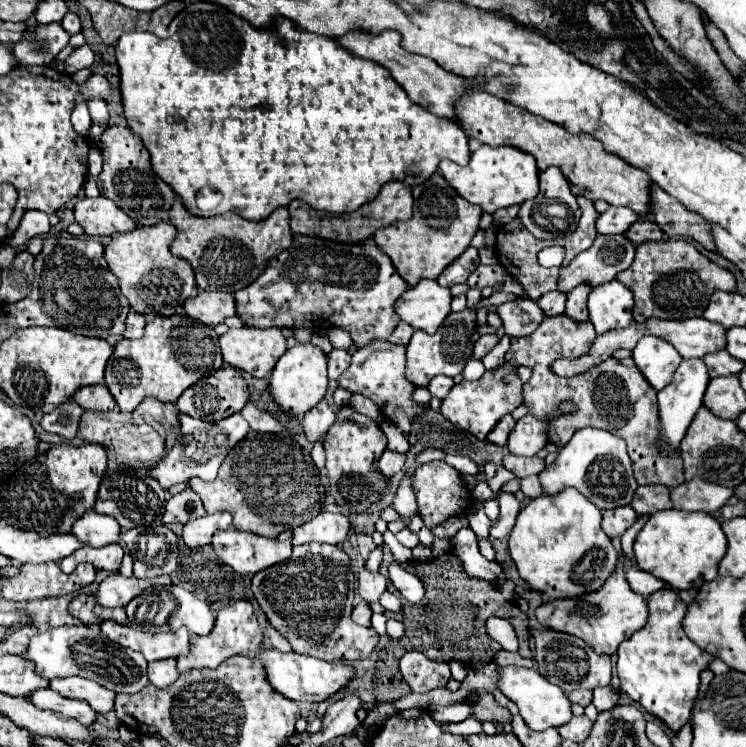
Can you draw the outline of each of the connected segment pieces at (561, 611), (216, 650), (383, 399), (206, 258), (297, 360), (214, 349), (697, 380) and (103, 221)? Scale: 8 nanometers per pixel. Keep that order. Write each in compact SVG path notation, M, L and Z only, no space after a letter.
M620 556L616 570L610 574L610 578L604 582L600 590L588 592L576 598L544 602L536 608L536 618L546 628L562 630L582 638L588 646L592 646L600 654L614 654L626 638L630 638L640 626L646 624L648 602L646 602L646 596L636 594L630 588L626 580L626 570L624 570L624 558Z
M236 600L222 608L216 616L214 630L208 636L190 636L190 654L178 658L178 670L202 670L202 668L218 668L226 658L236 654L254 656L262 646L262 630L254 616L254 608L248 600Z
M372 340L370 344L358 348L352 356L352 364L342 372L342 376L338 378L338 386L350 390L352 394L364 394L368 396L372 402L376 402L380 406L380 410L384 414L392 412L394 408L404 408L404 412L412 418L416 414L424 412L424 406L412 402L412 392L414 392L414 384L406 380L406 346L404 344L394 344L390 340Z
M176 200L170 208L170 222L176 226L178 234L170 246L170 252L178 258L184 258L192 264L196 274L196 284L202 290L228 288L228 292L236 292L252 284L268 266L268 260L278 256L292 244L290 232L290 216L288 208L276 208L266 220L252 222L236 212L228 212L222 216L200 218L192 216L180 200Z
M300 342L294 348L288 348L284 356L276 362L272 370L272 380L270 380L270 394L274 402L288 410L292 416L300 416L308 412L314 404L318 404L328 386L328 374L326 374L326 354L322 352L320 346L314 346L312 342Z
M156 316L146 324L140 340L122 340L114 346L114 354L106 364L106 386L120 410L132 412L148 396L176 402L186 388L210 376L220 366L218 334L210 326L188 316Z
M688 358L688 360L682 360L680 366L676 368L672 382L658 392L658 408L660 408L660 418L664 424L664 440L668 440L668 444L676 444L676 448L678 448L688 424L692 422L694 414L702 406L702 398L706 394L708 382L710 382L710 374L708 374L704 360Z
M104 196L78 198L74 218L88 236L112 236L136 228L136 222Z

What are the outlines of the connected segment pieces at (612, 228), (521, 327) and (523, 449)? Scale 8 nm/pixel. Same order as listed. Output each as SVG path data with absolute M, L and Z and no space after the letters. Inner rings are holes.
M610 206L596 220L596 230L598 230L598 234L622 234L636 220L638 220L638 214L634 210L624 208L624 206Z
M520 296L516 300L508 300L508 302L500 304L496 308L496 312L498 312L498 316L504 322L506 334L514 336L514 338L532 334L536 330L536 326L544 318L544 312L540 310L540 306L528 296Z
M526 414L516 422L508 438L508 450L518 456L536 456L548 444L548 424L552 418L536 418Z

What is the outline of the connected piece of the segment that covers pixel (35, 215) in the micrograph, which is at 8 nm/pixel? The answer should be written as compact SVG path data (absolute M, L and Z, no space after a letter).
M28 210L20 222L20 226L16 228L16 232L10 236L8 244L14 248L24 248L24 244L28 244L30 238L34 236L42 236L50 230L50 220L48 214L40 212L40 210Z

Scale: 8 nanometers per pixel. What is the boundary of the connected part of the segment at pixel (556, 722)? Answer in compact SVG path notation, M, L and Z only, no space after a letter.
M504 666L500 668L500 682L498 688L520 708L520 716L532 730L546 730L550 726L558 728L570 722L572 718L572 704L562 692L560 686L550 684L538 670L524 668L524 666Z

